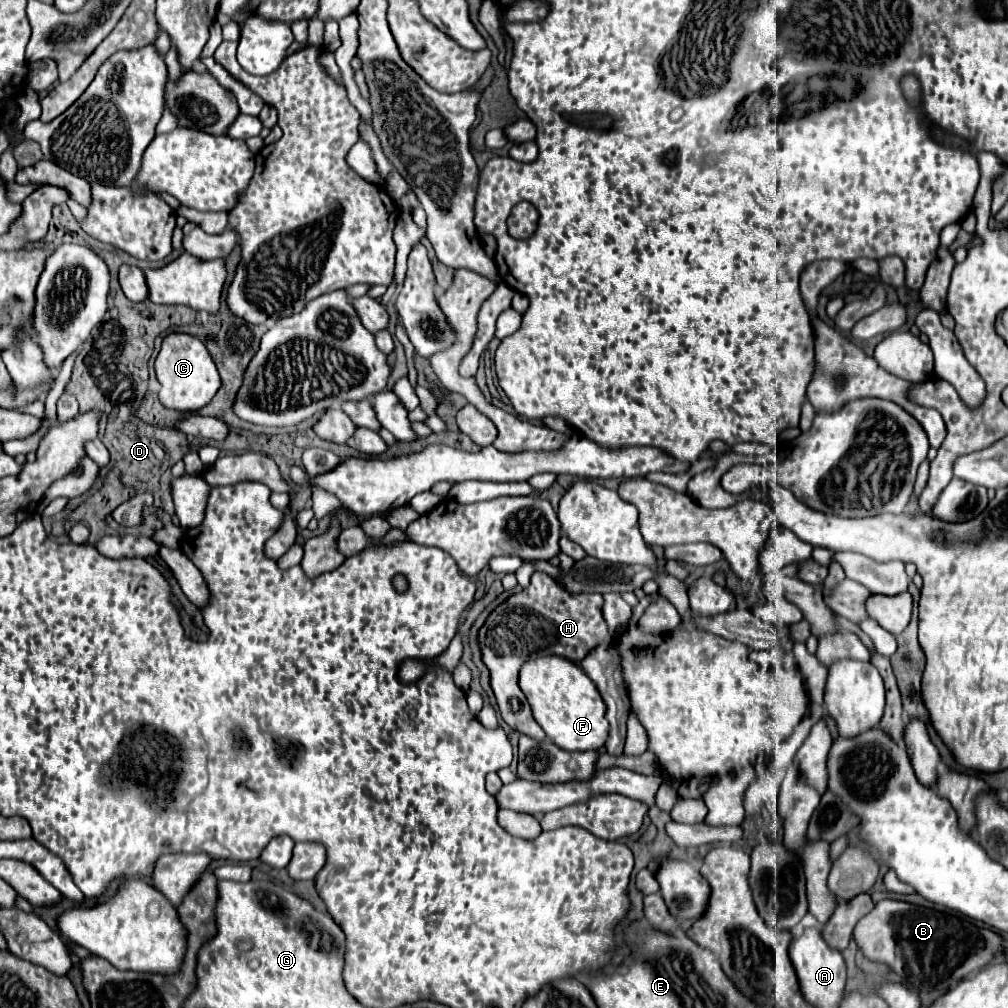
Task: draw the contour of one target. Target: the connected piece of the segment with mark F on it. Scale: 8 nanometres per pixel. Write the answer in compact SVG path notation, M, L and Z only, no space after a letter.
M555 656L535 658L525 662L519 674L519 684L531 704L535 720L545 730L547 738L551 738L559 748L569 752L585 752L605 746L609 736L609 722L605 718L607 706L597 686L581 666Z

